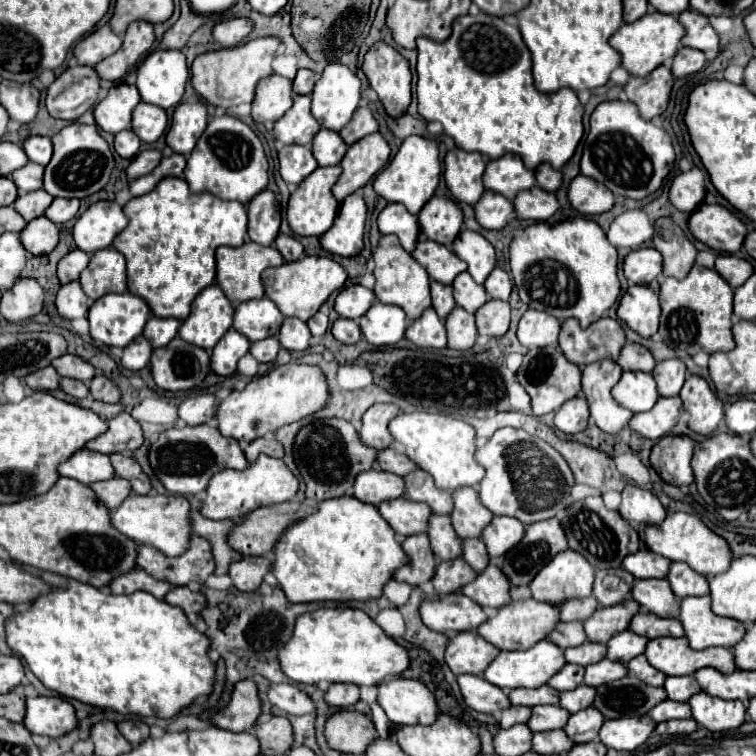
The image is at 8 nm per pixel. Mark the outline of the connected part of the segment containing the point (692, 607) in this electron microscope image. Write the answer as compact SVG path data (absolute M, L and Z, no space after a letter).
M709 596L683 598L679 620L683 622L685 636L695 650L711 646L733 648L747 630L745 624L739 620L713 614L709 606Z

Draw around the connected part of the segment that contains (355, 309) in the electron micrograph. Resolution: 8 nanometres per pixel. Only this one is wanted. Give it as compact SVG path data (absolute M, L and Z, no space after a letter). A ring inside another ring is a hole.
M359 284L355 286L347 286L339 292L339 296L335 298L335 312L341 318L361 318L361 314L365 314L375 302L375 294L373 290L367 290Z

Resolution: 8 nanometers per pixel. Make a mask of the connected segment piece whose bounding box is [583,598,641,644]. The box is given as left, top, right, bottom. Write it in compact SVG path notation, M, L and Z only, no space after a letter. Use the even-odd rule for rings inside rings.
M631 598L627 604L617 604L609 608L599 608L597 614L587 618L583 622L583 628L587 632L587 638L591 642L609 642L613 634L619 634L629 628L631 618L641 610L641 606Z

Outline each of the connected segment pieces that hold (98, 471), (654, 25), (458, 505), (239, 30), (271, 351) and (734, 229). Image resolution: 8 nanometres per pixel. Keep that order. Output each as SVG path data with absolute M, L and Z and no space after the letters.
M81 448L67 462L59 464L59 474L67 478L75 478L81 484L93 484L99 480L107 480L115 476L111 458L87 448Z
M647 12L645 18L639 18L637 22L623 24L617 34L609 38L609 44L621 54L621 66L633 74L633 76L647 76L653 68L669 62L675 52L679 50L679 42L685 36L683 26L679 24L677 16L661 14L661 12Z
M459 488L453 494L455 508L451 512L451 522L455 532L465 538L481 538L485 526L493 520L493 514L481 504L477 490Z
M233 18L233 20L223 20L213 28L213 38L223 46L231 48L243 42L253 30L253 20L249 18Z
M275 336L271 338L265 338L265 340L259 340L259 342L253 342L251 344L251 354L257 362L273 362L277 352L279 352L279 340Z
M707 202L689 216L689 232L705 246L727 254L735 254L747 234L745 224L731 210Z

